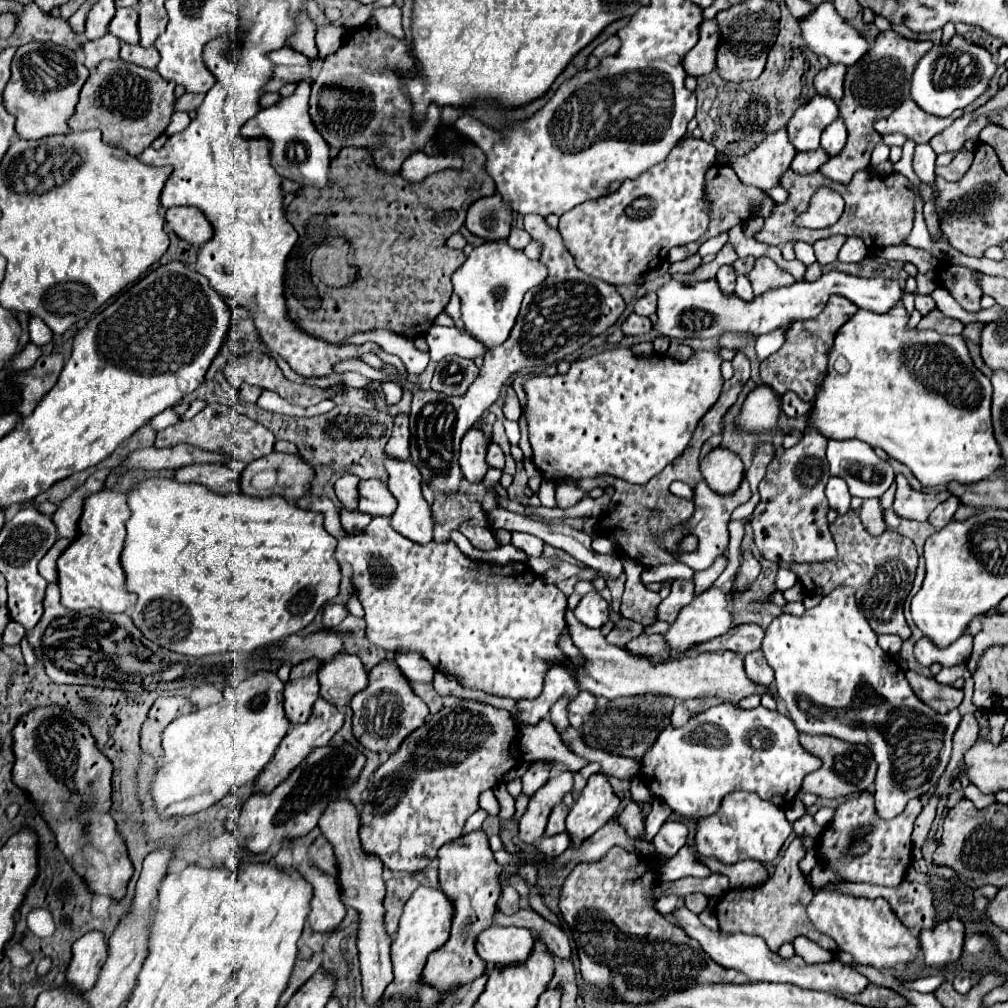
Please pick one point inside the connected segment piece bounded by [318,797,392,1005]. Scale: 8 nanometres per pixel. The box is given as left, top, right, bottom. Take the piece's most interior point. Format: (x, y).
(361, 886)

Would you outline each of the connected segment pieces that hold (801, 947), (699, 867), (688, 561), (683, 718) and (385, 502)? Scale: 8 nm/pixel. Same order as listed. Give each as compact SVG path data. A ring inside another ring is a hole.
M796 937L794 939L794 949L796 953L806 961L806 963L824 963L824 961L830 961L834 959L830 951L822 949L818 943L806 939L806 937Z
M684 845L672 859L668 859L660 869L658 869L658 883L664 881L678 881L682 877L708 877L710 869L694 859L694 849Z
M742 479L740 487L734 493L730 493L730 495L718 495L704 481L700 481L694 487L694 499L692 499L694 501L694 513L692 513L692 519L688 519L688 523L684 527L672 527L672 529L664 531L664 535L658 535L656 537L656 545L666 549L666 551L670 551L672 555L676 555L676 559L680 563L688 565L690 569L704 571L704 569L708 569L714 563L714 559L718 555L722 555L726 551L726 547L728 547L728 521L730 521L730 515L732 515L732 511L738 505L746 503L748 499L750 499L750 487L748 487L746 479ZM688 533L694 533L700 539L700 545L692 553L678 553L678 545L680 545L682 537L688 535Z
M678 703L672 713L672 725L684 725L690 717L692 717L692 713L682 703Z
M380 479L360 481L358 491L360 491L358 509L362 513L376 517L376 515L392 515L392 511L396 509L396 499L392 499L392 493L388 491L386 483Z

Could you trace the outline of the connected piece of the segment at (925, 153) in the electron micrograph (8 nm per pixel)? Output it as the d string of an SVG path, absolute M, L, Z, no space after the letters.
M916 145L916 153L914 153L914 171L920 177L920 181L934 185L934 163L936 163L936 153L932 151L932 147L926 145Z

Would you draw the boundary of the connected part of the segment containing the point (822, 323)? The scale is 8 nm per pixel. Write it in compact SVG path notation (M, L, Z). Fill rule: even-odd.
M832 295L818 317L808 321L796 321L792 329L786 333L788 337L782 349L762 361L760 365L762 381L770 385L776 393L794 391L802 401L812 401L816 397L816 387L820 387L820 381L824 381L824 371L828 367L828 351L832 347L832 339L836 331L846 323L846 319L852 317L856 311L858 307L852 301L840 295Z

